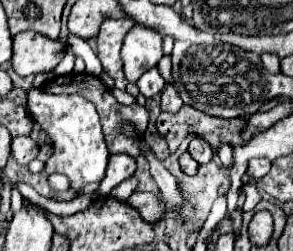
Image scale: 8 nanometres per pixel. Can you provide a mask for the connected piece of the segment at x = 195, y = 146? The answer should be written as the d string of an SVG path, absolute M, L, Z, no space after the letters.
M194 136L192 138L192 142L190 142L190 146L188 146L188 152L190 152L190 156L196 160L196 162L200 162L200 164L206 164L206 162L210 162L212 160L212 148L210 148L210 144L206 144L206 140L202 140L202 136Z

